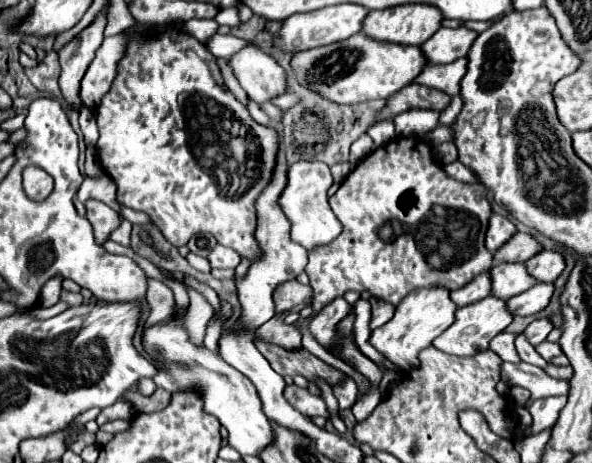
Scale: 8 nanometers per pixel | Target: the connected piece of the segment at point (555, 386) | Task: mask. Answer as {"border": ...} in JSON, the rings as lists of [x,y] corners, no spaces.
{"border":[[[503,364],[503,382],[511,382],[513,386],[527,388],[531,392],[531,398],[524,407],[528,407],[533,400],[546,396],[567,396],[569,394],[569,382],[557,380],[545,374],[545,370],[531,366],[531,364]]]}

